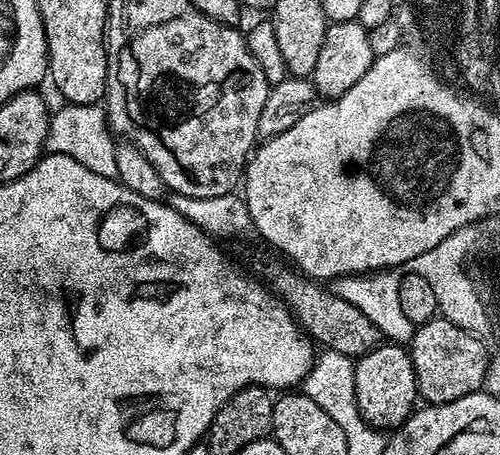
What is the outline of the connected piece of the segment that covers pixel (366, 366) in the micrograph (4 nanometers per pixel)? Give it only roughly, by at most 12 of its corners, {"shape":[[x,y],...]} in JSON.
{"shape":[[383,342],[354,366],[360,414],[397,430],[415,411],[410,353]]}

